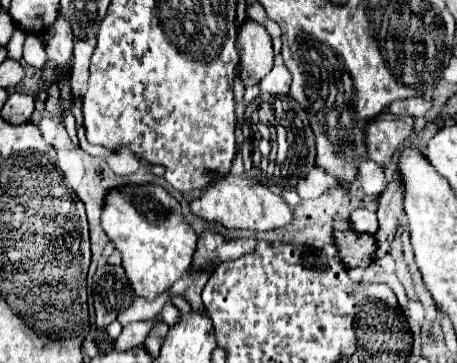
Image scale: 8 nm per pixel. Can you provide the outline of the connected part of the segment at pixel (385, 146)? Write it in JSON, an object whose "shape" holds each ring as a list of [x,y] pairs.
{"shape":[[[390,112],[380,114],[380,118],[372,118],[366,130],[368,158],[380,166],[392,162],[394,154],[404,148],[404,142],[412,134],[414,122],[416,118],[394,116]]]}

